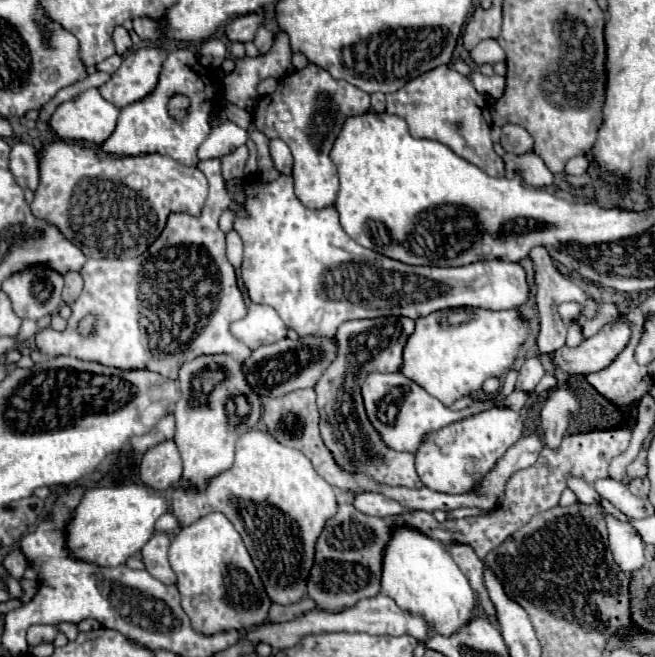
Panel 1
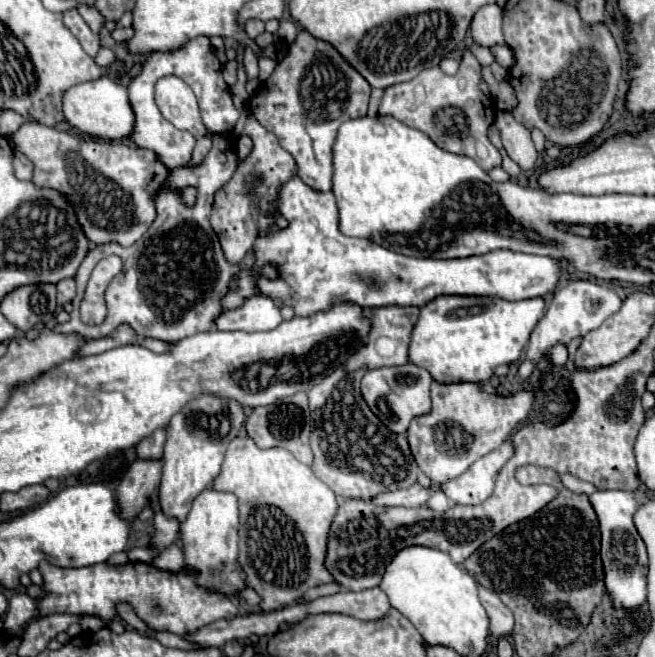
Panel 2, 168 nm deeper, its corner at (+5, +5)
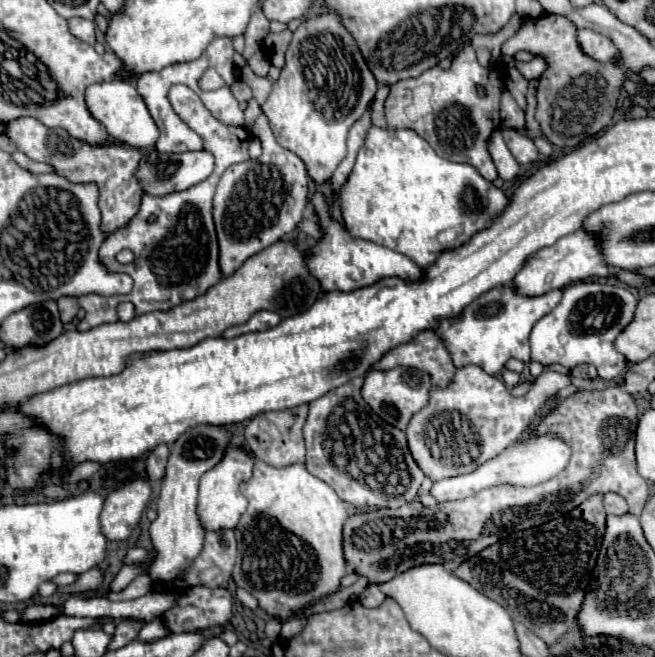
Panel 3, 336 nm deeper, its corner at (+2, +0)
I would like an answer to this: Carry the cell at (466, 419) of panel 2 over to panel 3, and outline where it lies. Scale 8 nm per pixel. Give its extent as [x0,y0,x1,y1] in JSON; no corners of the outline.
[405,364,571,482]

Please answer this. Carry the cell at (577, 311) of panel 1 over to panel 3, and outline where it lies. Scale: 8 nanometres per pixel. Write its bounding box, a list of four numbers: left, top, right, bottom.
[531,282,637,378]

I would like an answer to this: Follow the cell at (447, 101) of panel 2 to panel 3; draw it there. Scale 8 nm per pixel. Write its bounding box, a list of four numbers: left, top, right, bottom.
[385,44,505,182]

